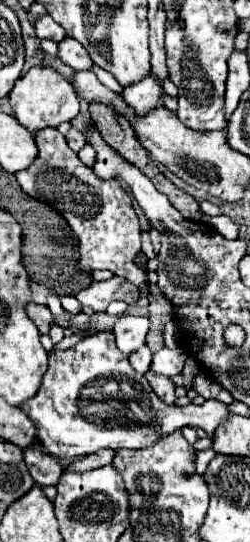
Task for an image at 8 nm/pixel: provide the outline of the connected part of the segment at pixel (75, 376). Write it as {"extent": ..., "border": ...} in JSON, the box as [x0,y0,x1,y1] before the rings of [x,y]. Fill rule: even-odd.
{"extent":[21,333,229,459],"border":[[[97,333],[79,341],[73,349],[49,351],[49,369],[35,397],[21,405],[21,411],[37,427],[39,443],[53,455],[73,459],[97,453],[99,449],[141,449],[153,445],[161,435],[195,423],[213,439],[219,423],[229,419],[227,405],[205,401],[203,405],[167,405],[149,387],[143,375],[131,373],[131,365],[117,351],[113,333]]]}

